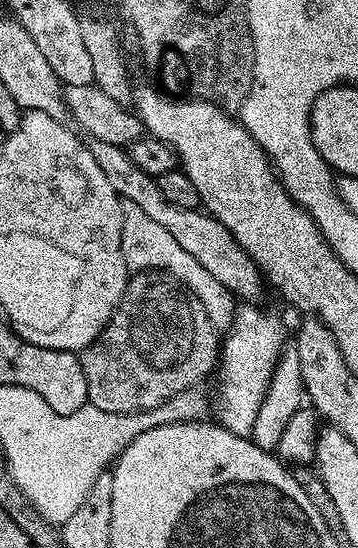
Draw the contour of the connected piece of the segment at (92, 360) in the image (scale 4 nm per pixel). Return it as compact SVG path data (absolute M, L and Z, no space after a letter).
M146 269L130 276L123 299L111 315L107 327L86 349L80 350L83 375L87 375L88 404L108 413L139 413L142 409L170 401L183 391L200 386L200 381L219 361L219 330L207 319L203 303L186 285L159 269Z

